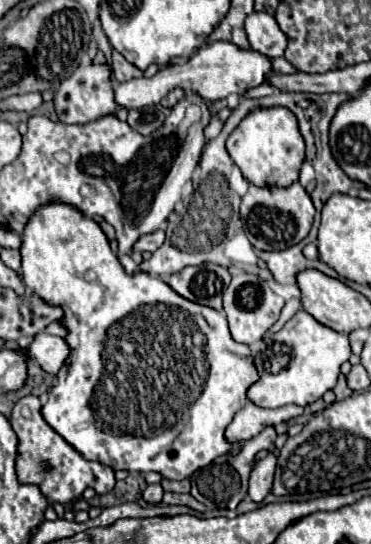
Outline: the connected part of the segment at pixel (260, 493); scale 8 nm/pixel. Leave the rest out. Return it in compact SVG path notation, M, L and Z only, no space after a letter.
M267 455L265 459L257 461L255 469L251 471L249 479L249 497L255 503L263 503L263 499L271 493L273 473L275 473L275 455Z

